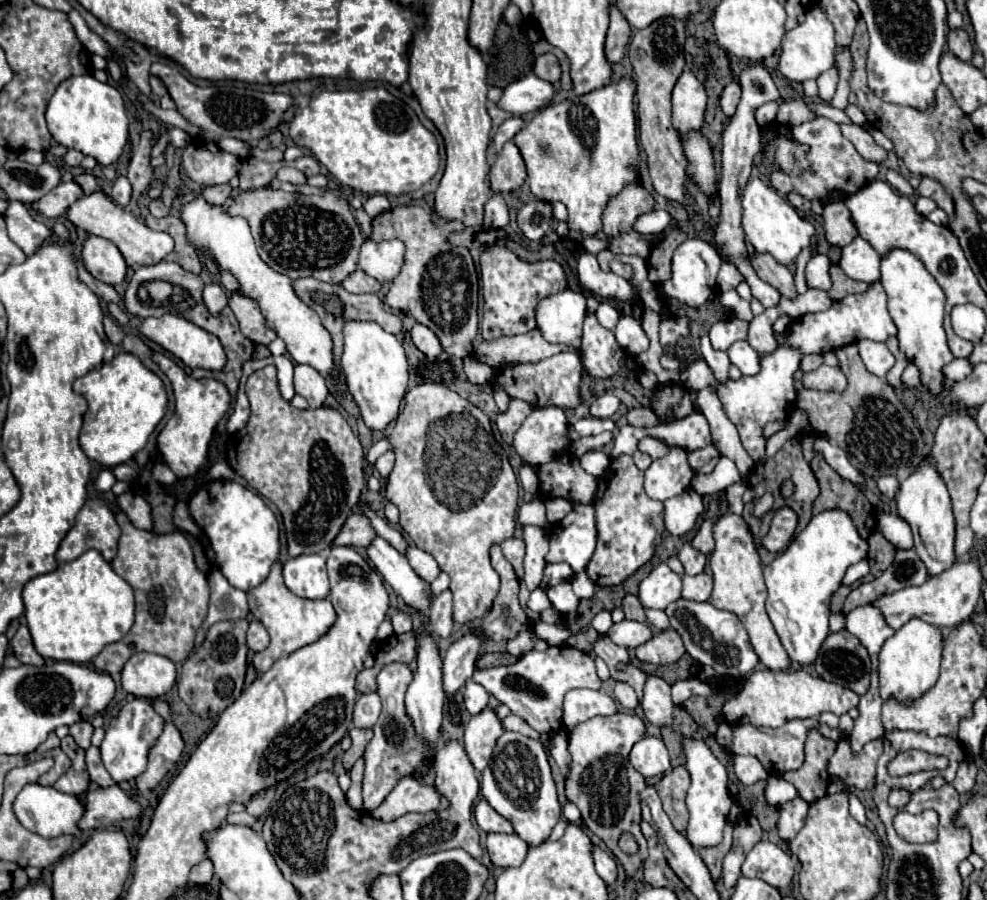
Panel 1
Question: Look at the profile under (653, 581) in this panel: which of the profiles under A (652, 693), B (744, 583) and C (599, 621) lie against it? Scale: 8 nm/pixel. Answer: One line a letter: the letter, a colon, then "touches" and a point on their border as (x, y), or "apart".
A: apart
B: apart
C: apart

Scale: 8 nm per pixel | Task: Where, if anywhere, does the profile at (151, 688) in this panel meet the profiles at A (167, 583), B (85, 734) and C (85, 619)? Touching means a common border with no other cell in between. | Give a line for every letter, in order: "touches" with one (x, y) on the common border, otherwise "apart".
A: touches (150, 652)
B: apart
C: apart

